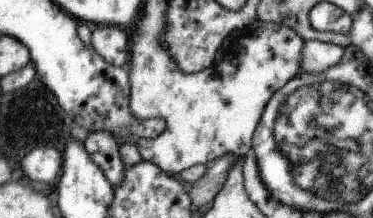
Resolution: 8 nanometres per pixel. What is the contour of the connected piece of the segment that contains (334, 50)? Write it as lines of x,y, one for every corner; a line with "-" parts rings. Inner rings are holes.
316,40
304,41
303,55
301,56
300,72
298,74
319,74
319,72
328,71
335,64
339,64
343,58
342,46
323,43

